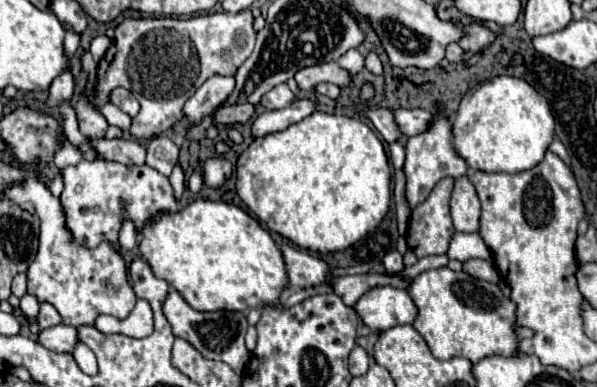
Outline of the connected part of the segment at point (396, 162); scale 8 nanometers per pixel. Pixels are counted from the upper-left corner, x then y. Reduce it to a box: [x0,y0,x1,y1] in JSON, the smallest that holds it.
[389,140,405,168]

